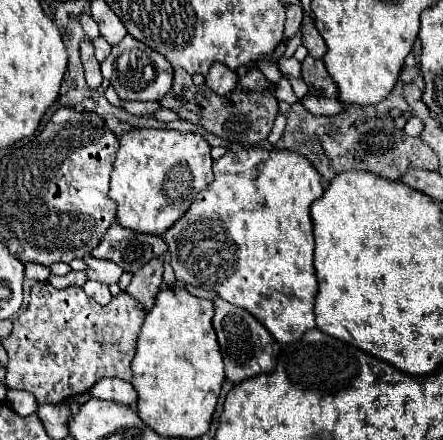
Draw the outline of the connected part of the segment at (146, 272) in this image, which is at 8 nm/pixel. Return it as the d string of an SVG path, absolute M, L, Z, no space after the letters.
M153 258L133 274L133 280L125 288L125 292L131 294L131 298L135 298L137 302L141 302L145 310L151 310L155 304L155 296L159 292L161 274L163 274L163 260Z

